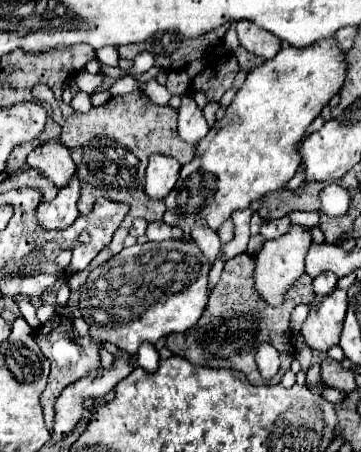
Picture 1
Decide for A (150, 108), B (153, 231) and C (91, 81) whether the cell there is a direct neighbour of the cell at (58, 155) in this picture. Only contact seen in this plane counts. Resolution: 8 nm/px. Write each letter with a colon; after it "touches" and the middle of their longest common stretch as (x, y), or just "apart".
A: touches (70, 154)
B: apart
C: apart

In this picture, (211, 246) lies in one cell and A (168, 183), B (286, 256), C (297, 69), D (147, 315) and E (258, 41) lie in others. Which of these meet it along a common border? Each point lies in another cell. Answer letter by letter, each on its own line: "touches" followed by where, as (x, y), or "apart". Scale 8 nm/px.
A: apart
B: apart
C: touches (204, 224)
D: touches (201, 252)
E: apart

